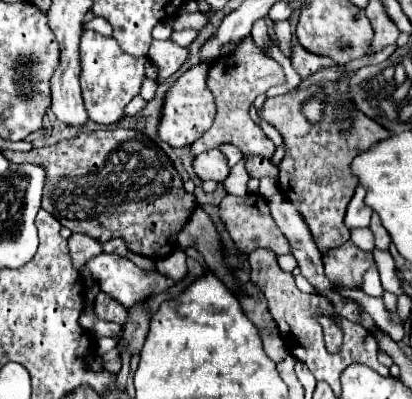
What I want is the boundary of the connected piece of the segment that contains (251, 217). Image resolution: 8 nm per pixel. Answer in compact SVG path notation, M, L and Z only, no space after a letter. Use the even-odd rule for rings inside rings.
M226 195L224 201L220 203L220 217L226 223L226 227L230 231L230 237L234 239L234 243L242 249L242 253L248 255L250 251L254 251L258 247L266 247L266 249L274 251L276 255L292 253L290 241L286 239L286 235L282 235L282 231L278 229L278 225L274 223L274 219L270 215L268 201L262 195L246 195L246 197Z

